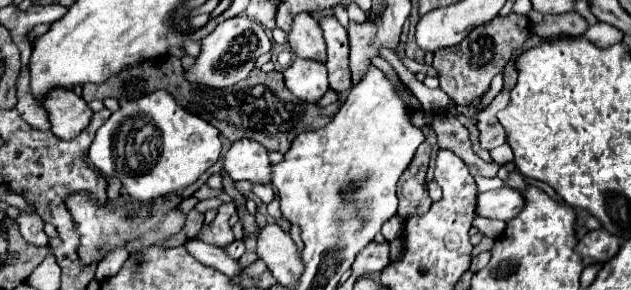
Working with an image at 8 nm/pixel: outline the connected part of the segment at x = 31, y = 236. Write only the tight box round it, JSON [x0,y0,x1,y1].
[17,212,49,246]

